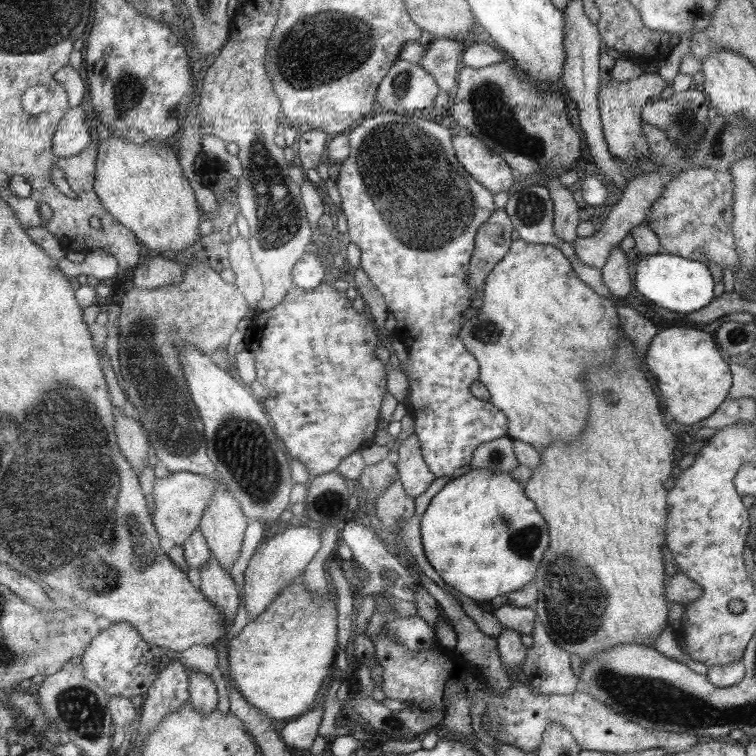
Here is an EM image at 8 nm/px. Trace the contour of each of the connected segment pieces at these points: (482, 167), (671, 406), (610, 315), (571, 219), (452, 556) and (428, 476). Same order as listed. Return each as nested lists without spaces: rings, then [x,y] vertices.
[[[457,134],[453,138],[453,151],[457,152],[460,165],[489,191],[503,192],[513,184],[508,163],[477,138]]]
[[[691,326],[667,327],[655,333],[648,344],[644,364],[661,392],[667,417],[673,425],[702,422],[727,398],[731,386],[729,366],[719,356],[709,331]]]
[[[521,239],[513,240],[505,256],[496,262],[491,272],[485,277],[480,298],[482,304],[477,310],[477,315],[463,321],[463,327],[461,327],[459,334],[460,341],[464,343],[479,364],[477,381],[487,389],[489,403],[492,403],[507,416],[508,432],[506,436],[531,445],[538,453],[547,445],[555,444],[555,441],[561,441],[561,444],[571,446],[571,441],[575,441],[577,436],[581,434],[581,430],[585,426],[585,416],[587,416],[587,394],[583,392],[583,386],[581,386],[583,370],[587,370],[589,366],[599,367],[601,364],[603,364],[603,368],[607,369],[612,362],[613,343],[619,337],[625,337],[623,330],[621,330],[620,316],[617,314],[617,308],[613,306],[613,302],[601,295],[597,296],[597,293],[593,294],[592,287],[581,278],[577,278],[575,272],[572,272],[571,265],[572,263],[557,247],[542,243],[529,244]]]
[[[555,178],[547,180],[549,190],[553,190],[553,202],[557,202],[552,221],[553,234],[557,240],[572,243],[576,239],[576,228],[580,222],[577,215],[577,206],[571,192]]]
[[[470,469],[470,471],[452,478],[446,483],[429,501],[424,513],[420,517],[420,537],[422,550],[426,556],[427,563],[434,569],[434,572],[443,580],[445,585],[453,587],[462,596],[481,604],[490,601],[496,596],[523,590],[525,586],[533,583],[536,571],[543,558],[544,551],[549,548],[548,525],[540,511],[536,509],[535,503],[524,493],[524,487],[517,483],[511,474],[491,473],[487,469]]]
[[[411,433],[394,449],[398,452],[398,459],[394,466],[399,482],[403,485],[405,495],[414,499],[427,490],[435,475],[428,469],[428,465],[423,459],[415,433]]]

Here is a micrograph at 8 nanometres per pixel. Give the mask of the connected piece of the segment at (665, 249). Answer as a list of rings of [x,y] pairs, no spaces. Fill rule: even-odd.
[[[683,168],[683,172],[673,176],[663,186],[646,219],[646,225],[659,239],[659,253],[680,255],[681,258],[695,259],[705,264],[715,262],[723,270],[735,271],[739,266],[736,246],[733,246],[729,226],[721,218],[721,210],[731,205],[731,196],[733,186],[729,170]]]

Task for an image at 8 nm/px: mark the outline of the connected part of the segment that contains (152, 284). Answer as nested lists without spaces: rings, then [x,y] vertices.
[[[160,256],[151,257],[139,267],[133,269],[132,286],[138,289],[155,289],[175,283],[183,279],[183,266],[173,260]]]

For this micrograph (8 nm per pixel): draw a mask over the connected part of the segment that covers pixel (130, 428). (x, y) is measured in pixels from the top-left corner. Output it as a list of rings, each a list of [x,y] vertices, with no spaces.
[[[115,406],[113,409],[117,409],[117,416],[115,416],[115,426],[116,426],[116,440],[117,446],[120,447],[121,454],[124,455],[125,461],[129,462],[129,467],[131,469],[137,470],[137,477],[141,476],[141,469],[147,466],[147,454],[149,444],[147,436],[143,430],[141,430],[141,424],[135,420],[135,418],[129,418],[127,411],[121,411]]]

